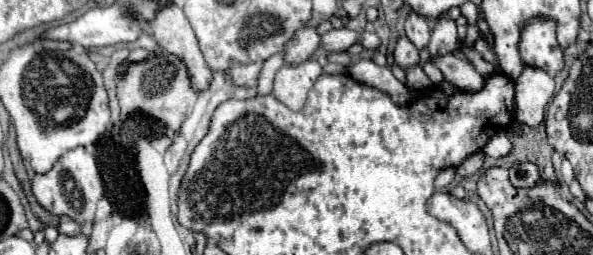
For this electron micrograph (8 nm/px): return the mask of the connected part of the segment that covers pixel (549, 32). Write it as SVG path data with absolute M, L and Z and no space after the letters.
M533 18L525 24L521 36L521 58L529 66L543 68L549 76L555 76L563 68L563 52L555 38L555 22Z

